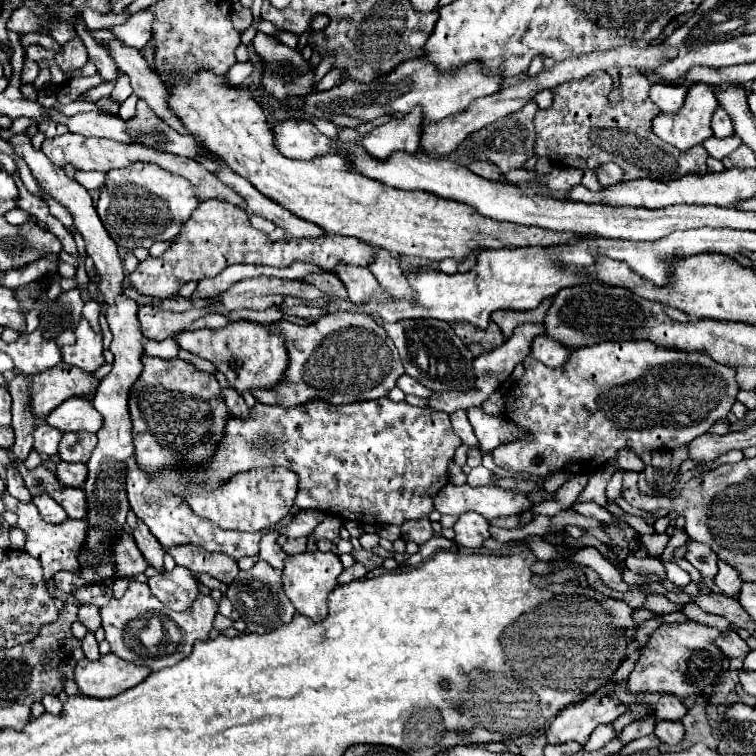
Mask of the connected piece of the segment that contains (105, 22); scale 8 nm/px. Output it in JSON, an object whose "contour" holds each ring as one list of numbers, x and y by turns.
{"contour":[[86,9,82,13,82,19,84,23,90,27,90,29,106,29,106,27,114,27,114,25,122,25,130,15,128,13,122,13,122,15,116,15,116,13,108,13,108,15,100,15,92,9]]}

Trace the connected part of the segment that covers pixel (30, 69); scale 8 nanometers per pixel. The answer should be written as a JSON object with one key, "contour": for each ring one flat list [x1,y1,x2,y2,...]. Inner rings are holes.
{"contour":[[26,59,24,63,24,71,22,71,22,75,20,75,22,83,32,83,32,81,35,81,37,76,38,76,38,63]]}

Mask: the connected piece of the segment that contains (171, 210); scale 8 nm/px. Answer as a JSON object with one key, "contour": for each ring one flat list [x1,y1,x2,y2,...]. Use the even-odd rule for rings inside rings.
{"contour":[[134,163,106,173,106,183,100,189,96,211,118,247,132,251,136,247,148,249,156,241,174,239,198,203,200,199,188,179,166,173,154,163]]}

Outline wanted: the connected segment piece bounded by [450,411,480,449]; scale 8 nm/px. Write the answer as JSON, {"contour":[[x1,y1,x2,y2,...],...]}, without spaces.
{"contour":[[454,411,454,413,450,415,450,419,452,419,454,431,460,435,462,443,466,443,468,447,479,449,478,439,476,439,476,435,474,435,474,431,472,431,472,425,470,425,470,421,468,421,468,417,466,417,466,411]]}

